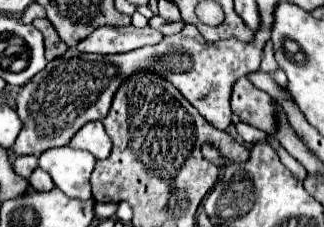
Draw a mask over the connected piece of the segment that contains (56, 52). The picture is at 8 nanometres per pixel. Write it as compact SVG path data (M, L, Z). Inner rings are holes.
M34 20L32 22L42 34L44 34L44 44L46 44L46 58L48 60L54 60L54 58L58 58L58 56L62 56L66 50L68 50L68 46L60 40L60 36L58 36L58 32L52 28L52 24L50 22L40 22L40 20Z

